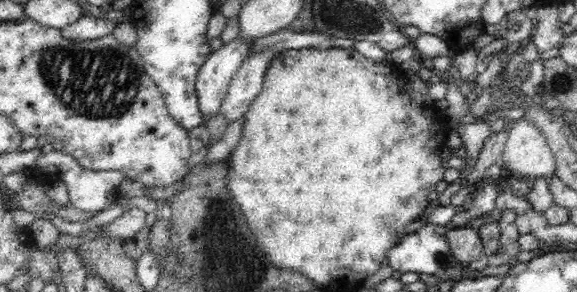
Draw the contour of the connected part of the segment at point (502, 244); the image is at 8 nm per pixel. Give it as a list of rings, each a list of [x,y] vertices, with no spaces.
[[[507,209],[499,212],[497,223],[500,228],[500,239],[498,249],[487,257],[487,266],[498,267],[509,262],[515,262],[519,252],[519,232],[514,210]]]

